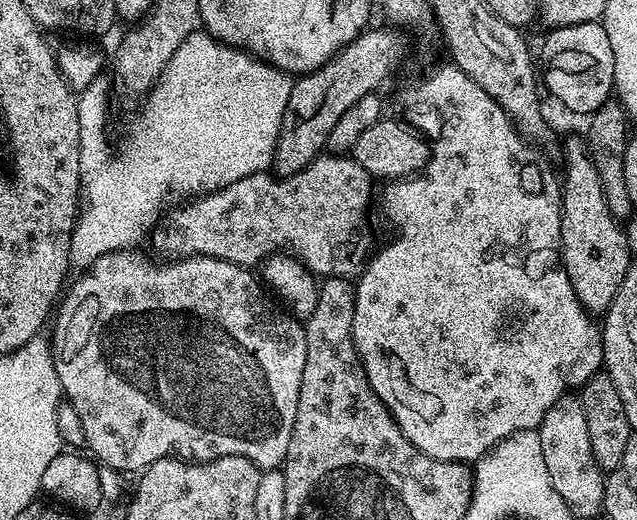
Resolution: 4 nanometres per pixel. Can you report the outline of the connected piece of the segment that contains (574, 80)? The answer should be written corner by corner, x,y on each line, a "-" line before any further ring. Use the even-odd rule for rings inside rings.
599,21
595,22
583,22
582,24
574,24
573,26
558,26
551,31
552,34
544,42
544,76
542,72
542,82
545,86
548,85
548,90
565,106
568,110
573,110
576,114
584,114
584,116
590,116
596,109
599,108
603,102
609,101
610,95
614,90
614,83
616,77
614,76
614,52
610,48
610,36
606,36
603,25

